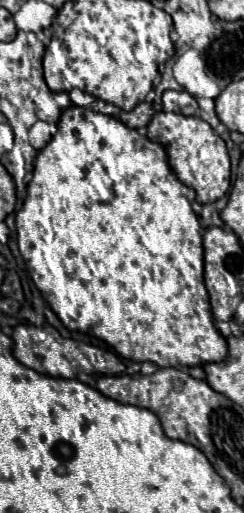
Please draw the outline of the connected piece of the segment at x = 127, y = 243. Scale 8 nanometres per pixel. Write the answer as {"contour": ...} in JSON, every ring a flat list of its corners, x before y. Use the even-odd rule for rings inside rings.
{"contour":[[68,106,62,110,62,116,58,120,58,130,50,138,50,142,38,150,34,160,34,174,28,184,28,194,24,198,22,210,16,214,16,234,18,234,18,248,22,258,28,264,30,276,36,284,36,288,42,292,50,308,56,312,56,316,62,320,62,324,70,330,80,330,86,334,92,334,104,342,108,342,120,356,134,360,134,362,154,362,160,368,186,368,186,366,202,366,206,362,220,362,226,358,226,340,218,332,212,320,208,292,204,286,204,250,202,236,200,236,200,222,198,216,192,210,196,192,182,184,172,168,168,166,166,150,162,144,156,144,148,140,146,136,140,136,134,128,128,128,124,122,120,122,114,116,100,114,92,108,80,108,80,106]]}

